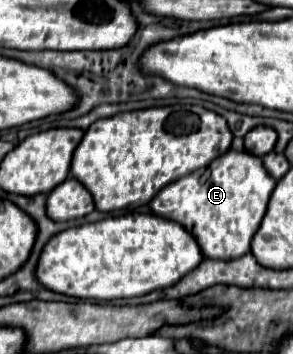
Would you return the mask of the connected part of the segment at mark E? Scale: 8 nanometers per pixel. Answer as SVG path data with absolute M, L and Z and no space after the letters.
M230 149L208 167L160 189L150 203L150 211L158 217L180 223L192 233L204 259L230 261L250 251L252 235L260 227L274 187L276 181L264 171L264 165L256 155Z

